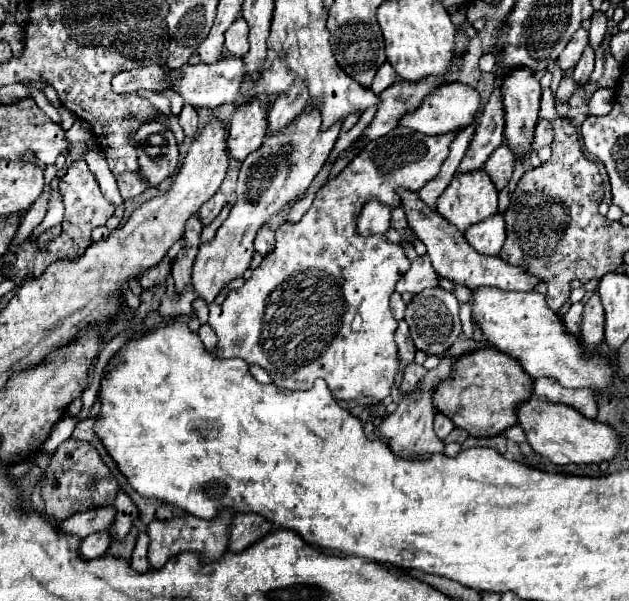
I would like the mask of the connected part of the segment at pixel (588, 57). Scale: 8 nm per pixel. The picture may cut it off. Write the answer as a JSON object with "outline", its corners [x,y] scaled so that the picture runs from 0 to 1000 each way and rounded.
{"outline":[[[936,75],[930,82],[930,92],[917,105],[917,111],[911,115],[911,131],[914,131],[914,138],[921,138],[921,145],[927,145],[927,141],[936,138],[936,125],[943,121],[943,111],[946,111],[946,92],[943,92],[943,82]]]}

